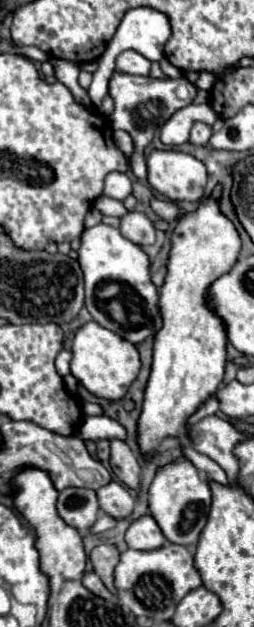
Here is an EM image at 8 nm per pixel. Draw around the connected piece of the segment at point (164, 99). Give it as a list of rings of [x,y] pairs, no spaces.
[[[116,73],[110,77],[108,93],[114,99],[114,113],[110,117],[114,129],[124,129],[134,139],[134,153],[130,157],[130,167],[138,179],[146,179],[146,155],[144,145],[150,145],[150,141],[144,141],[146,137],[152,137],[158,127],[162,127],[172,113],[184,109],[192,103],[194,87],[184,79],[152,79],[152,77],[138,77],[138,75],[124,75]]]

